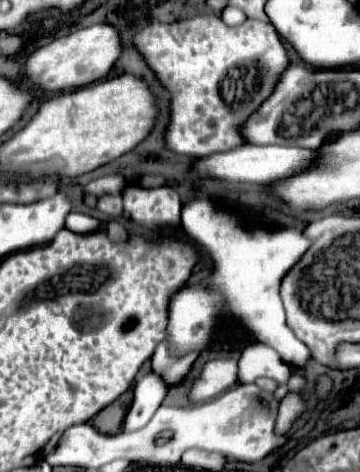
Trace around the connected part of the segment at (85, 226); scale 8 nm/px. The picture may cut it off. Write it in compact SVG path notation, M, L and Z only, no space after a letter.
M71 212L65 220L65 226L77 234L89 234L93 230L99 228L99 220L87 214L79 214L79 212Z

